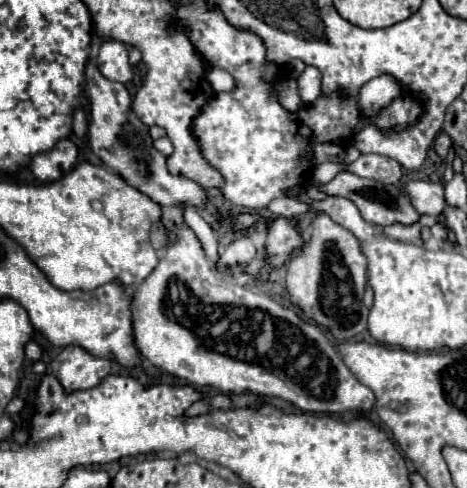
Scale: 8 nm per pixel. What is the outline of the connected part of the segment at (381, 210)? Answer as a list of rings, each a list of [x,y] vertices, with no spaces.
[[[341,171],[337,173],[329,183],[317,183],[319,191],[323,191],[325,195],[337,195],[337,197],[345,197],[349,201],[353,201],[357,205],[357,209],[361,211],[361,217],[365,217],[365,221],[373,223],[373,225],[415,225],[419,221],[419,213],[417,209],[411,205],[411,199],[407,195],[401,193],[401,185],[387,185],[387,197],[385,197],[385,185],[375,181],[375,179],[363,179],[355,173],[349,171]]]

